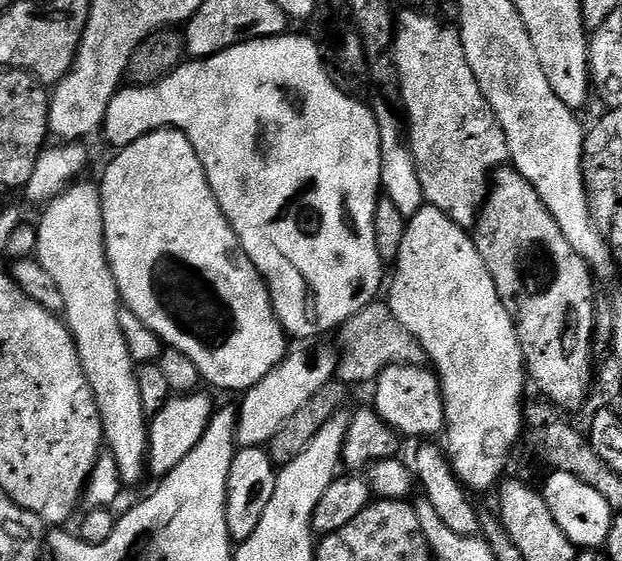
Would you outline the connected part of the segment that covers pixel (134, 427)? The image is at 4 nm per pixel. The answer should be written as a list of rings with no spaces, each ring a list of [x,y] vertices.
[[[61,194],[45,205],[43,209],[45,212],[36,226],[37,246],[34,257],[61,292],[62,318],[72,334],[72,339],[76,342],[78,356],[86,372],[86,380],[94,392],[107,449],[116,457],[121,479],[125,483],[136,482],[143,476],[144,470],[146,474],[146,459],[150,449],[150,418],[142,408],[142,396],[136,379],[137,363],[132,361],[130,352],[126,348],[126,340],[122,336],[122,324],[118,324],[122,299],[106,252],[100,197],[96,194],[70,195]]]

